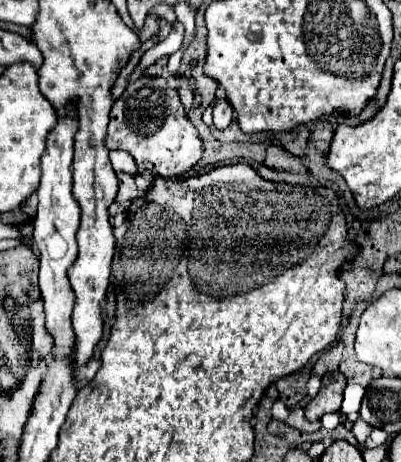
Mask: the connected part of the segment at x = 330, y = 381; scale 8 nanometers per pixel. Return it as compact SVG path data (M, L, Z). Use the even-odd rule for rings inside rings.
M340 372L324 376L322 390L318 392L316 398L312 398L306 404L306 418L310 422L314 422L314 420L320 420L328 412L338 412L340 404L342 404L344 388L346 388L346 378Z

